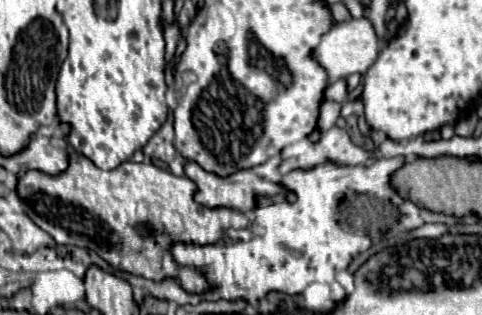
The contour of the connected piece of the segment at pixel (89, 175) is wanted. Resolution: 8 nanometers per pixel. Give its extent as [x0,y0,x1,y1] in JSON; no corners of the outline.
[18,154,250,294]

